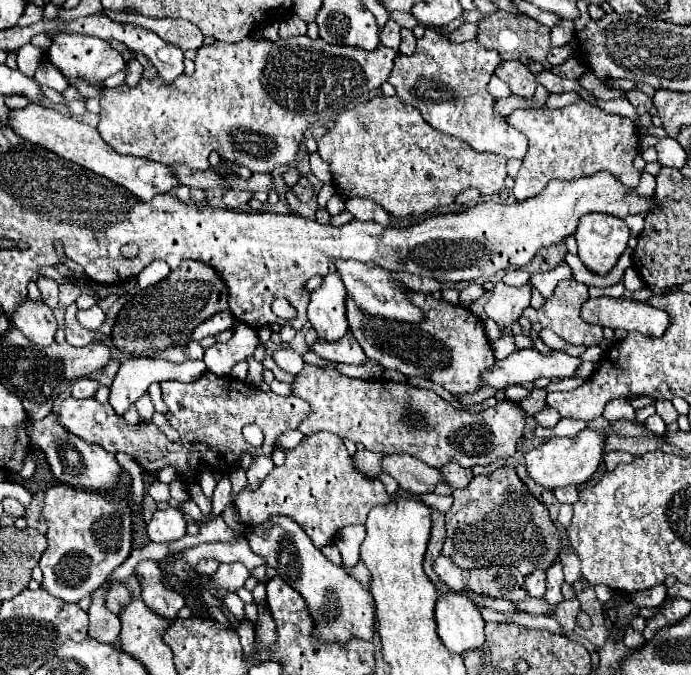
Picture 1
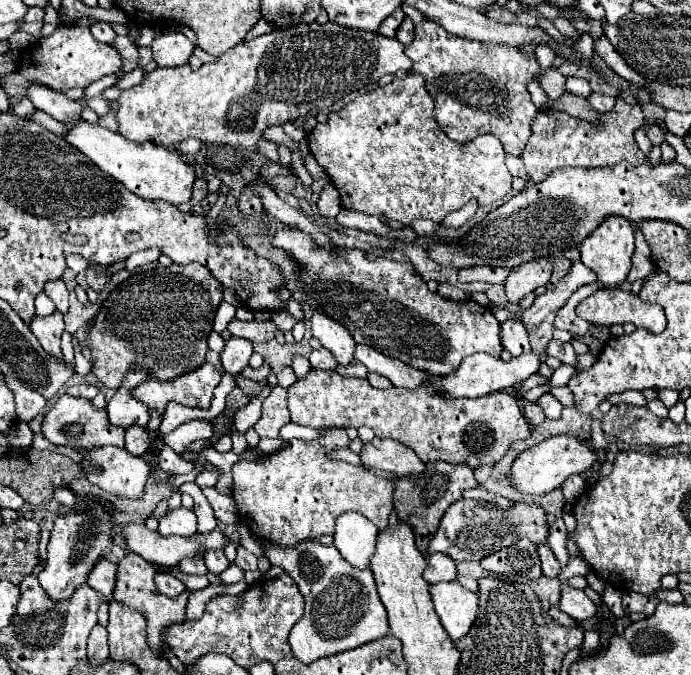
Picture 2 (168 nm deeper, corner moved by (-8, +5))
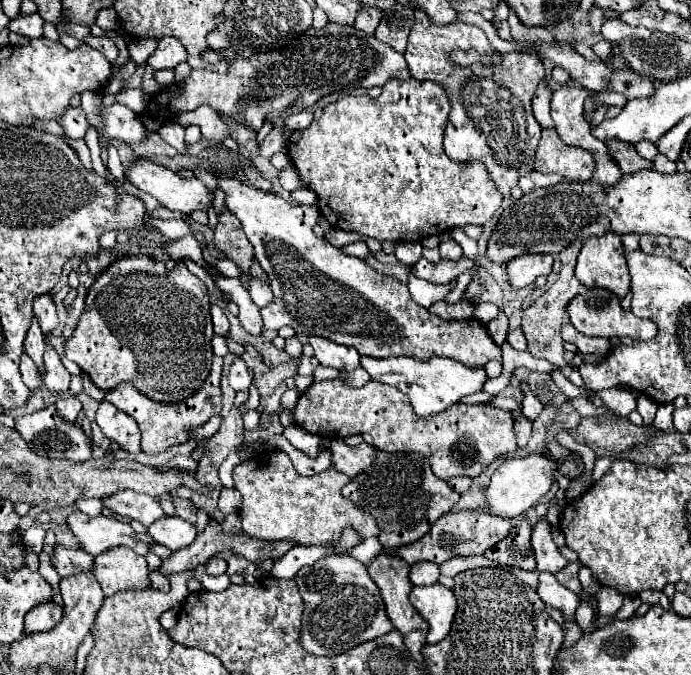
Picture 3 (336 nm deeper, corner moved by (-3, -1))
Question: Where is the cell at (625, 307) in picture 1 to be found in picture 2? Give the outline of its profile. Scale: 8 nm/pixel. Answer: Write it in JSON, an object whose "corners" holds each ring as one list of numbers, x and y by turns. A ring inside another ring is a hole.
{"corners":[[604,287,604,289,598,289,596,293,592,293,590,297,586,297,584,301,578,303,576,307,576,315,582,317,584,321,588,323,594,323,594,325,614,325,614,323,632,323,636,327,642,327,650,333,662,333,666,329,666,315,664,315,664,309,660,305,650,305,650,303,644,303,638,295,630,293,630,291,624,291,620,287]]}

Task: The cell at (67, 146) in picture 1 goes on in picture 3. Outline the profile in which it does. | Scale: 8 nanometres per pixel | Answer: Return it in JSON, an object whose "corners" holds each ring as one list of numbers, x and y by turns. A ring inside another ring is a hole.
{"corners":[[135,159,131,163,131,169,127,173,127,179,141,191,153,195,163,207,171,209,171,211,179,211,179,213,185,213,189,215,191,211,195,209,201,209,201,211,207,211,209,205,211,205,211,191,207,189,207,185,193,177,193,179,183,179,179,177,177,173,173,173,171,169,167,167,161,167,157,163,151,163,151,161,145,161,145,159]]}

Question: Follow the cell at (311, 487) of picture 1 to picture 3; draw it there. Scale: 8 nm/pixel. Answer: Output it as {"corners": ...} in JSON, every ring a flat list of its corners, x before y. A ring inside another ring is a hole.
{"corners":[[267,449,249,461,239,463,233,469,233,481,243,497,239,515,245,533,251,537,271,541,295,539,299,545,335,545,347,527,357,529,361,539,379,535,375,519,341,495,341,487,349,477,335,469,327,469,313,477,301,477,289,455,279,449]]}

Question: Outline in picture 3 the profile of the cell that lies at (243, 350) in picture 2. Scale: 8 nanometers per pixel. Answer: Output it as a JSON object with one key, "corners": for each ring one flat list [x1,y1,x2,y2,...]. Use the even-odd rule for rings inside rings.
{"corners":[[237,357,235,363,231,365,229,385,231,385,235,391,249,391,249,387,253,385,253,377,249,375,247,365,245,365,245,361,243,361,241,357]]}

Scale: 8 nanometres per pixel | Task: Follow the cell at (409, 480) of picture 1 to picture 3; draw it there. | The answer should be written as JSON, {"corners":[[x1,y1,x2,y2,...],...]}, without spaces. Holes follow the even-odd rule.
{"corners":[[333,439,331,451,331,467,345,473,347,477,355,477,365,467,371,467,375,459,375,447,361,443,359,447,345,445,343,439]]}

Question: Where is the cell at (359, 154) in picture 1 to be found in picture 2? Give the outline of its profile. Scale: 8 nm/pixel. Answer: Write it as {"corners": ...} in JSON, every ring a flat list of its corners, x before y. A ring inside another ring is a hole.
{"corners":[[408,73,400,75,386,87,378,87,358,97,344,109,330,113,324,125,316,125,308,137,308,145,316,161,326,169,332,185,340,191,344,209,362,211,374,217,386,215,388,219,396,219,404,225,414,219,432,219,440,223,448,213,462,209,470,199,478,199,480,205,490,205,512,191,512,175,504,163,506,153,502,143,494,135,482,135,466,145,454,143,438,127,432,109,434,101,424,89,422,75],[380,105,390,107,386,109,386,115,384,111,380,115]]}

